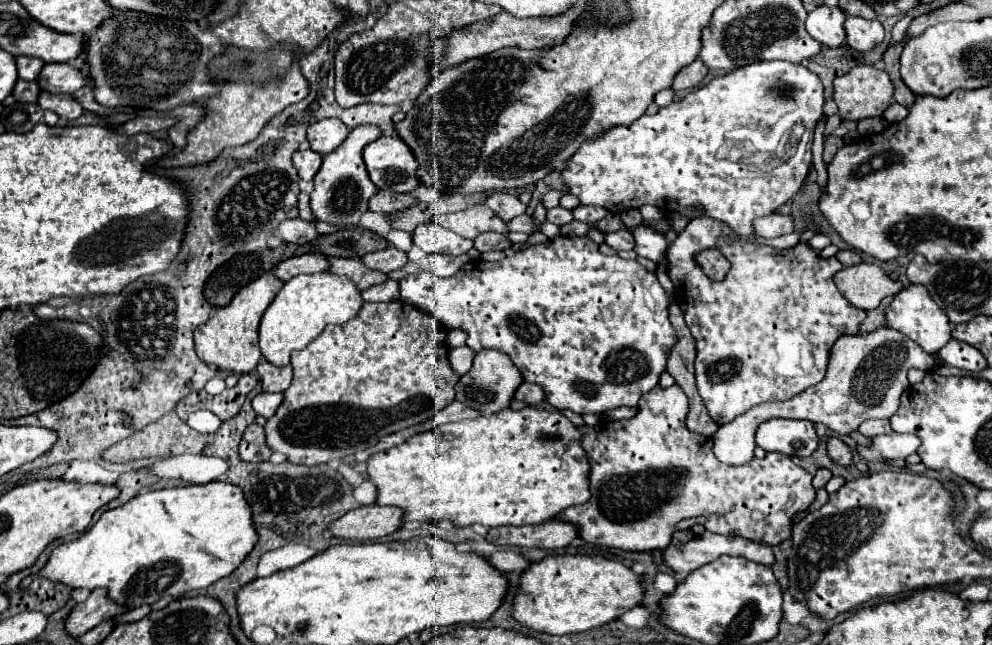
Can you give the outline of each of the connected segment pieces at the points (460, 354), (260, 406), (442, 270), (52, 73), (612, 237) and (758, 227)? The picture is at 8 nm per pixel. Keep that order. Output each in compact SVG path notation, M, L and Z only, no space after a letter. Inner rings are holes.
M466 346L454 348L454 350L448 352L448 362L450 362L452 370L454 370L458 376L464 376L464 374L472 368L474 352L470 352L470 348L466 348Z
M258 394L254 400L252 400L252 408L256 410L258 416L264 416L264 418L272 418L278 410L278 406L282 404L284 396L282 394Z
M412 248L408 252L410 260L418 264L418 268L422 272L430 272L438 278L448 278L452 274L456 274L460 270L460 266L464 266L468 262L468 256L456 256L456 258L450 258L450 256L442 256L442 254L426 254L418 248Z
M44 64L36 82L50 94L74 94L90 84L90 80L70 64Z
M628 228L624 230L618 230L618 232L612 232L612 234L606 234L606 244L612 246L616 252L620 250L632 250L634 248L634 236Z
M770 214L754 220L754 236L760 236L760 238L778 238L782 234L790 234L792 230L794 230L794 224L790 216Z

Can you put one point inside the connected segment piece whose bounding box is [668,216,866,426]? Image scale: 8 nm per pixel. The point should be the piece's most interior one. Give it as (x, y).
(764, 333)

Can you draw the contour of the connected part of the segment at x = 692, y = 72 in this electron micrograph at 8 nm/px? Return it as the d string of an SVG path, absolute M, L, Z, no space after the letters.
M694 60L692 64L688 64L686 68L682 68L678 72L678 76L674 78L672 90L688 90L688 88L696 88L708 74L708 68L704 66L702 60Z

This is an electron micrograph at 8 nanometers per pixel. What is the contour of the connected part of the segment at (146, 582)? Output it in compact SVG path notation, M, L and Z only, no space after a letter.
M210 482L210 484L190 484L190 486L176 486L176 488L166 488L166 490L152 490L152 492L146 492L146 494L138 494L134 500L126 502L124 506L118 506L114 510L106 510L102 512L100 520L90 528L86 530L80 538L72 540L72 542L66 542L58 548L54 548L46 568L42 570L42 576L50 578L50 580L58 580L58 582L64 582L72 588L88 588L88 590L94 590L94 588L106 588L110 598L116 600L118 604L128 604L132 608L138 608L142 604L154 604L158 598L162 596L182 596L184 592L188 590L198 590L198 588L206 588L210 584L214 584L216 580L224 578L224 576L230 576L240 564L242 560L246 560L246 556L252 552L252 548L256 546L258 542L258 532L254 528L254 518L252 518L252 508L250 504L246 502L244 498L244 492L240 486L234 486L234 484L228 484L228 482Z

